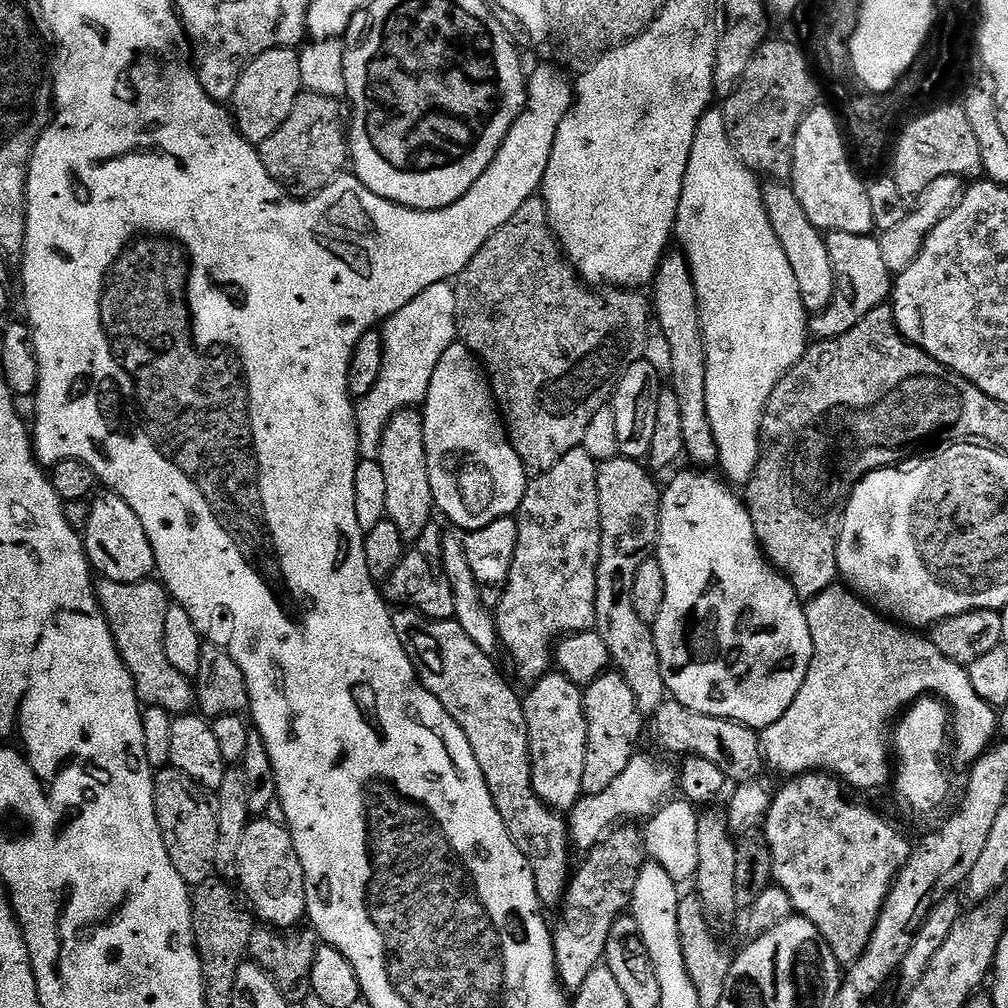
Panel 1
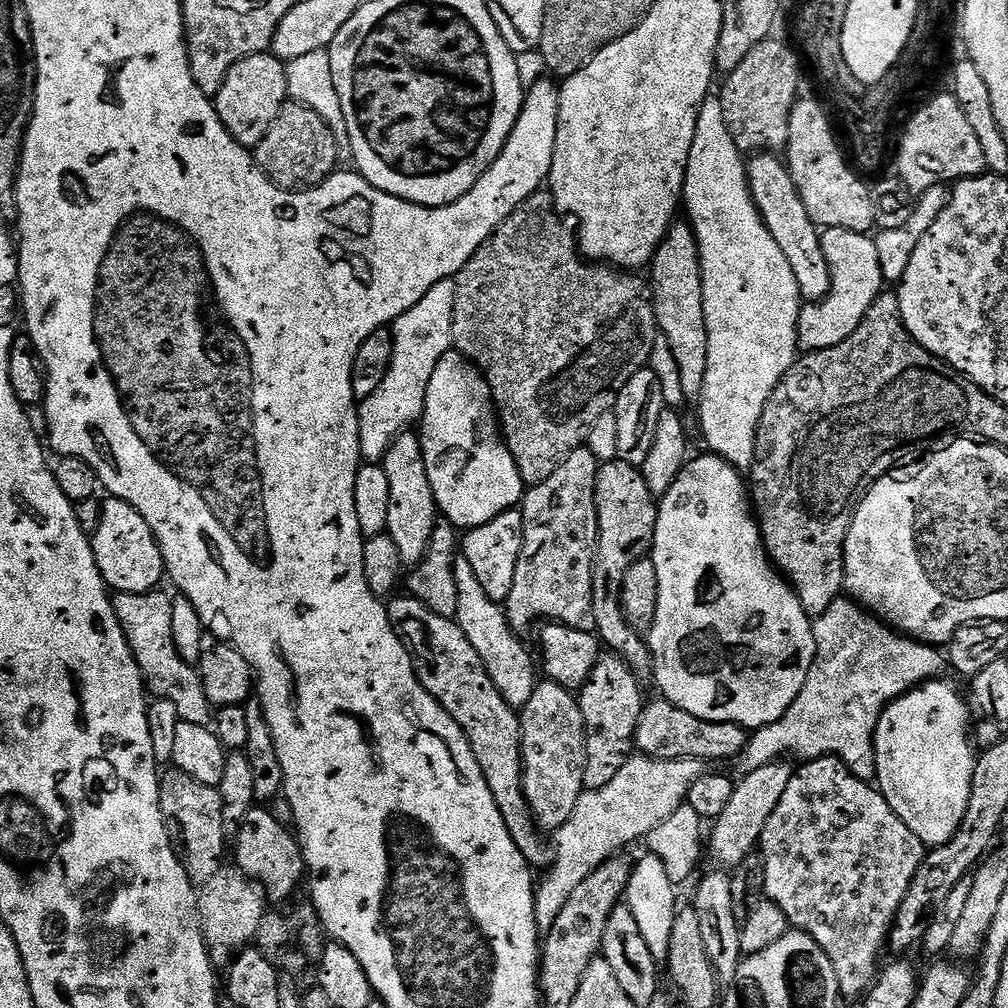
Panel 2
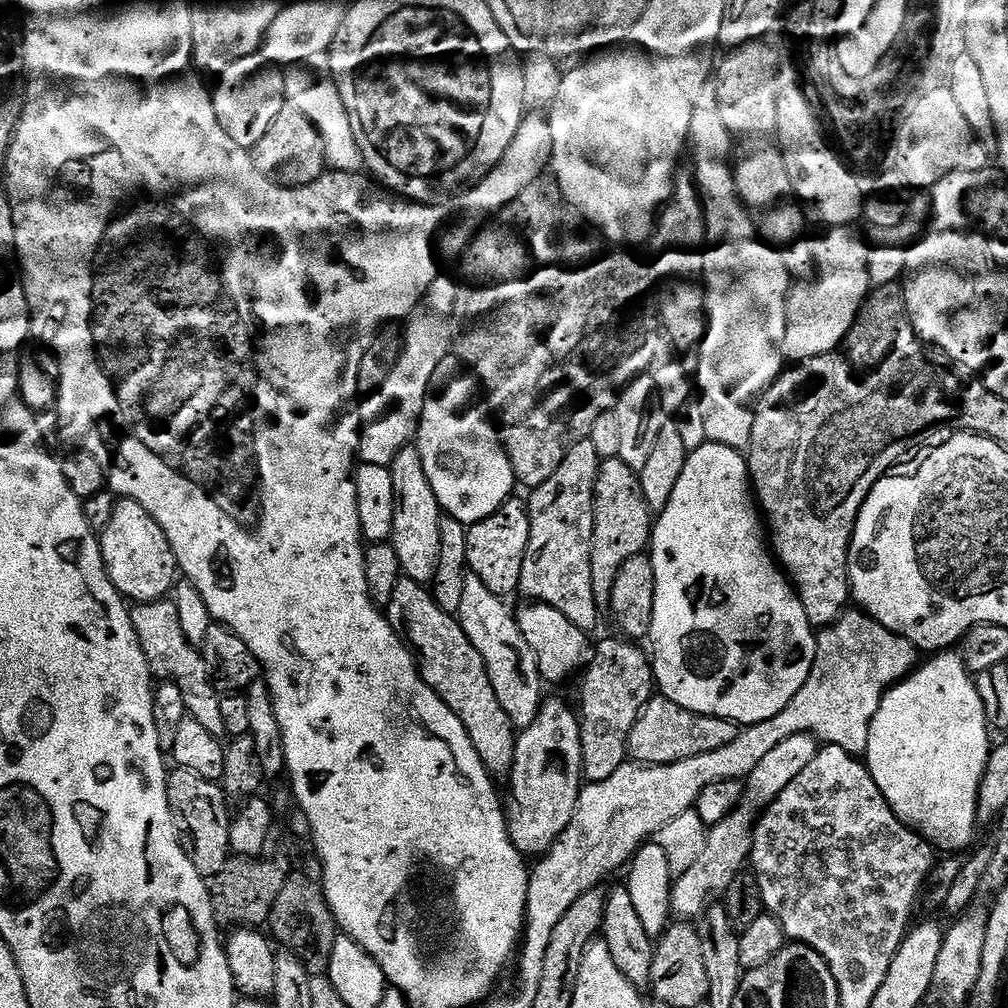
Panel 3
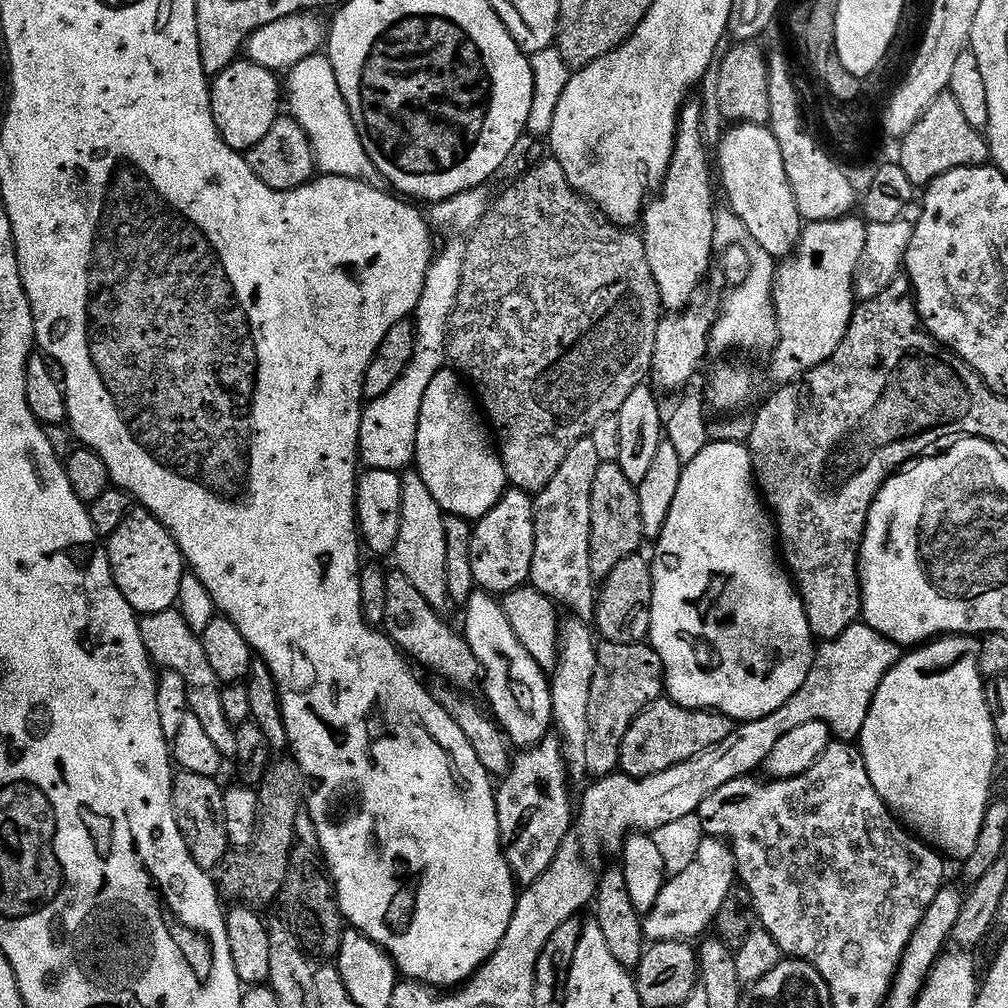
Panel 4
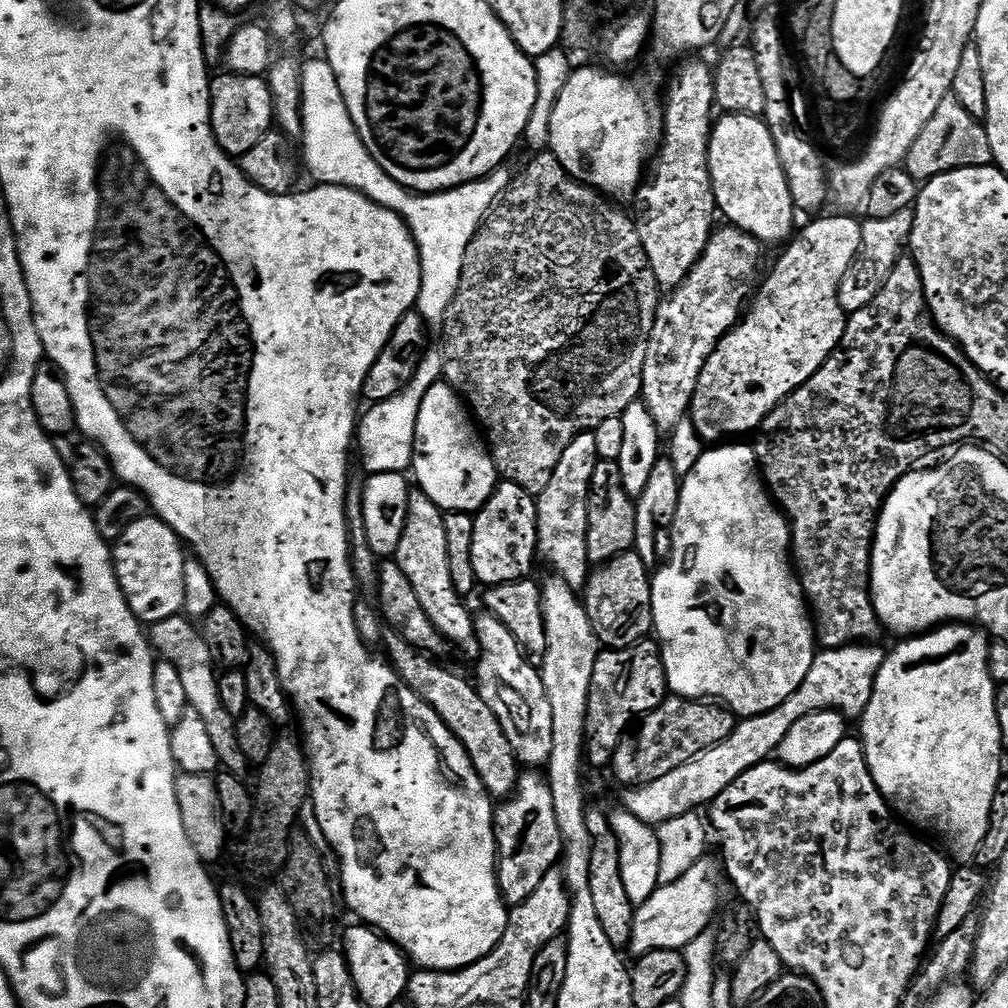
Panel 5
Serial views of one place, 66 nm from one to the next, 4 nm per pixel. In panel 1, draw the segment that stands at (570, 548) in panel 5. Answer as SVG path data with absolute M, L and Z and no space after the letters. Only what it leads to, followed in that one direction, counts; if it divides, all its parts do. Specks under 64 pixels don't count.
M581 446L570 450L562 462L535 477L524 491L515 517L518 546L510 566L510 578L494 615L503 651L508 651L516 676L531 686L547 676L554 664L554 642L574 632L591 632L596 626L596 571L600 557L598 514L598 462Z

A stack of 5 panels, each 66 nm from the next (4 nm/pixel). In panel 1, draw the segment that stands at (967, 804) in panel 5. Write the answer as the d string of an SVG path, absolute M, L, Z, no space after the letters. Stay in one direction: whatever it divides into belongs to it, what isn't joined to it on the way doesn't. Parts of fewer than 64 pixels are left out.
M921 698L911 705L895 721L894 731L890 736L890 744L894 749L894 784L896 780L896 796L916 816L928 816L936 812L948 800L948 776L944 773L944 764L940 759L944 756L944 747L950 744L950 709L939 698Z

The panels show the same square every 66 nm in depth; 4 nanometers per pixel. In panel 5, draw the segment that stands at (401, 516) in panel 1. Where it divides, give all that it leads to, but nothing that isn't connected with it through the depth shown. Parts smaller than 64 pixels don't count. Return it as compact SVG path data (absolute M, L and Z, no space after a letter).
M419 490L409 491L408 513L406 522L400 530L394 549L394 561L410 580L414 593L418 596L423 610L430 622L451 644L472 644L474 640L474 619L468 613L465 601L454 590L454 582L450 578L450 558L446 550L445 513L428 495Z

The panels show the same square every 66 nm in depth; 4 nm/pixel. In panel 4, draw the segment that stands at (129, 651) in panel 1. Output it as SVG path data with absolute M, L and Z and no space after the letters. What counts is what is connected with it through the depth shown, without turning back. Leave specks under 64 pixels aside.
M167 608L165 612L149 616L141 615L139 621L142 642L146 646L148 655L161 669L164 667L177 672L189 684L186 699L191 715L196 716L198 722L202 722L210 742L218 746L218 750L225 758L235 757L238 750L236 729L230 722L226 722L226 714L222 710L222 698L220 697L221 685L216 679L214 670L210 670L206 650L197 632L190 630L190 626L186 626L186 618L182 618L182 614L176 608Z

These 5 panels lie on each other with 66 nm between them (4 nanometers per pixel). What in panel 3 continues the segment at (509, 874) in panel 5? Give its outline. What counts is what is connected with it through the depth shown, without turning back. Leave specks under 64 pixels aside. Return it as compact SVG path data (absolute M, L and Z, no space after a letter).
M545 699L540 705L538 714L530 726L526 726L516 737L514 762L510 773L512 780L512 800L516 804L507 805L508 837L512 845L525 858L543 857L556 845L556 839L570 826L570 818L574 818L574 806L578 806L578 794L582 787L584 759L582 758L582 734L580 733L580 717L568 709L564 700Z

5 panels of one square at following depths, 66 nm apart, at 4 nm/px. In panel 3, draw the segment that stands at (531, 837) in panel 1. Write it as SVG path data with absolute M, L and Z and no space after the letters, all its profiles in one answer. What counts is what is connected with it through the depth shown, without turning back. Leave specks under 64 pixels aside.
M405 576L397 582L384 613L391 628L406 636L406 643L416 658L416 669L426 686L435 690L438 698L442 698L454 715L460 717L462 726L466 726L470 742L485 770L496 778L507 777L512 771L518 730L510 722L506 710L502 710L486 662L482 654L474 650L470 638L466 638L459 621L451 613L441 610L425 585Z

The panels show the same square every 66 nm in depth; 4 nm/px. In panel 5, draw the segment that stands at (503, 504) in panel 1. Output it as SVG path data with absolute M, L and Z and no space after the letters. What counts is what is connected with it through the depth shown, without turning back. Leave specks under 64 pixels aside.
M446 382L430 386L430 390L426 390L426 398L422 398L422 410L418 410L418 426L416 427L416 441L412 447L412 466L410 472L411 475L416 475L416 480L420 483L417 484L419 491L426 493L430 498L430 502L434 502L440 507L441 512L445 514L449 512L466 512L469 514L475 514L484 507L484 504L490 499L490 497L492 497L492 491L496 489L498 483L498 469L495 460L492 459L489 445L486 443L481 429L478 427L471 411L466 407L460 393L455 392Z

